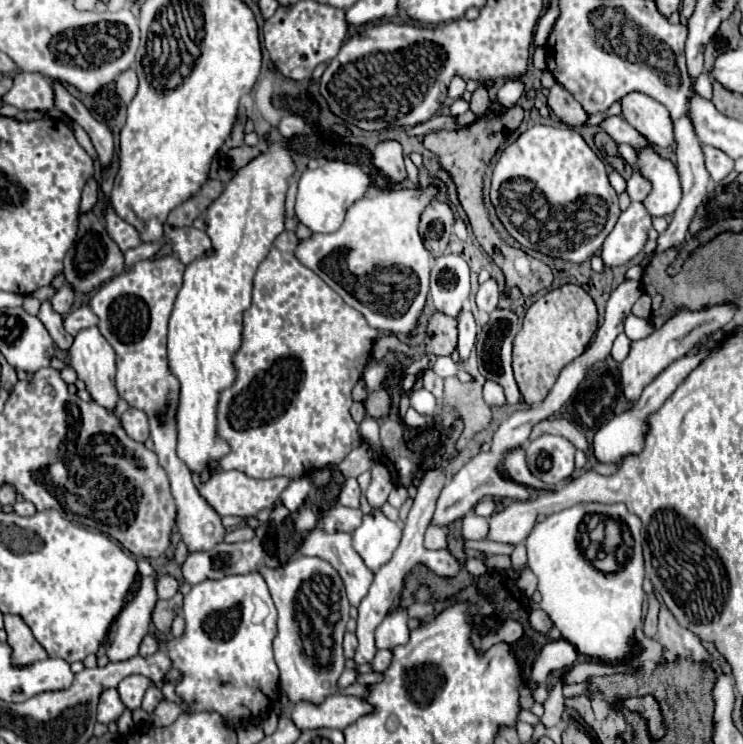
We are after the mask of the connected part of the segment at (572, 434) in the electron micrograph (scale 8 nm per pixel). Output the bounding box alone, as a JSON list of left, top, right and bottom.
[529,418,589,452]

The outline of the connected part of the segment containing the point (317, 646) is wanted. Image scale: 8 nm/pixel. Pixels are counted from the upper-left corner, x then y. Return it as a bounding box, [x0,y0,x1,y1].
[259,556,349,704]

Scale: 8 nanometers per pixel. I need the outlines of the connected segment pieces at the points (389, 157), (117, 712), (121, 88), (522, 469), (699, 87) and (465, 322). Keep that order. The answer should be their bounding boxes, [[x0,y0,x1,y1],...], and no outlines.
[[373,142,407,184],[97,688,125,724],[115,68,137,104],[503,448,547,488],[695,72,711,100],[457,310,475,360]]

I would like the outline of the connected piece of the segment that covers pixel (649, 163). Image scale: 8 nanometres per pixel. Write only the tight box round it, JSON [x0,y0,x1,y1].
[635,142,681,216]

